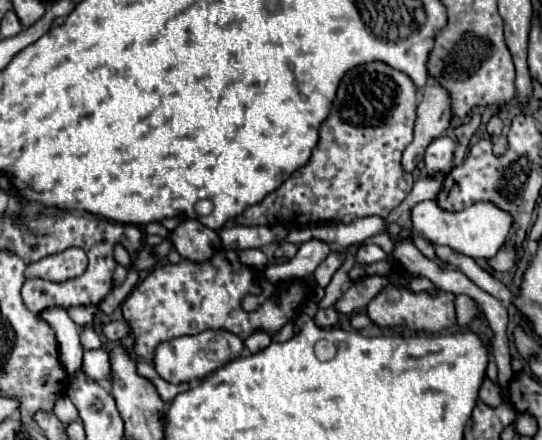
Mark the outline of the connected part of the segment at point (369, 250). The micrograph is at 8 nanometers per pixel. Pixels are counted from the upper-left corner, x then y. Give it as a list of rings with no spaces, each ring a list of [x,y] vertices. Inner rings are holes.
[[[367,244],[367,246],[361,246],[359,252],[357,252],[357,260],[361,264],[373,264],[373,262],[379,262],[379,260],[385,260],[389,258],[389,254],[385,254],[379,246],[375,244]]]

